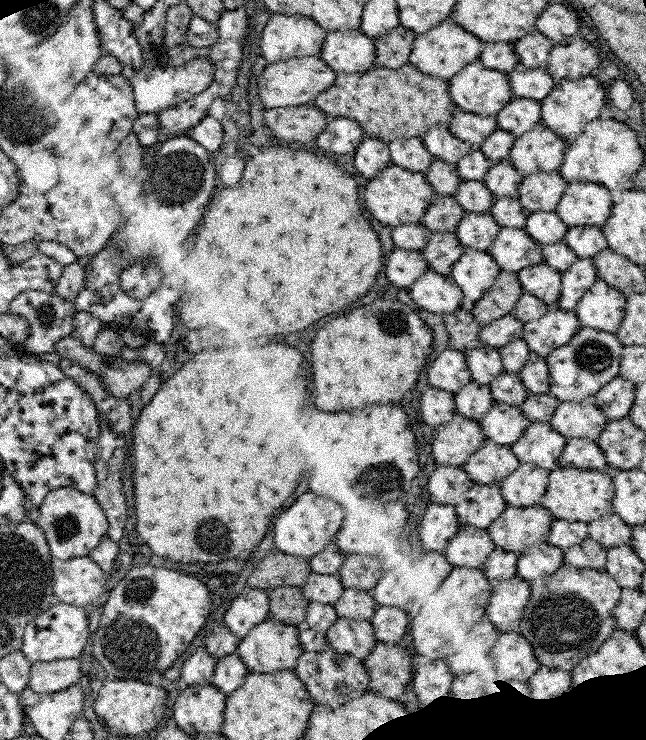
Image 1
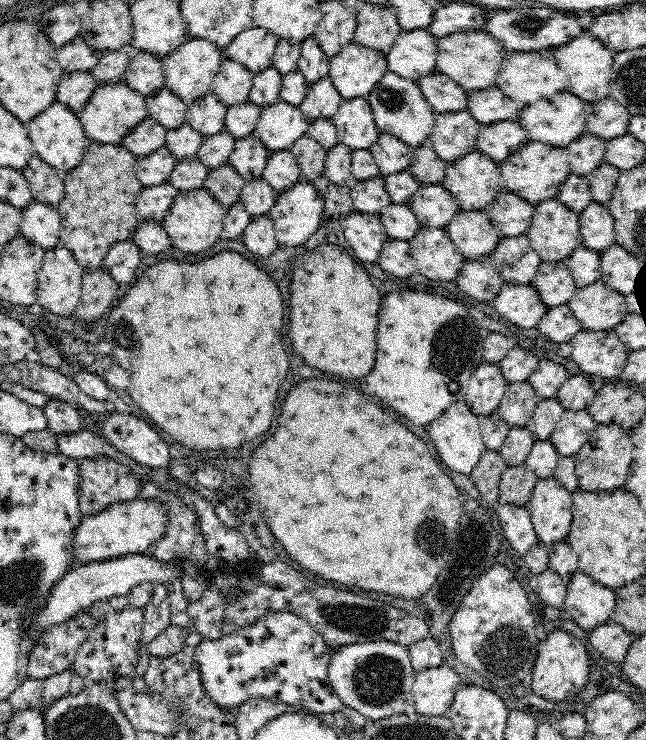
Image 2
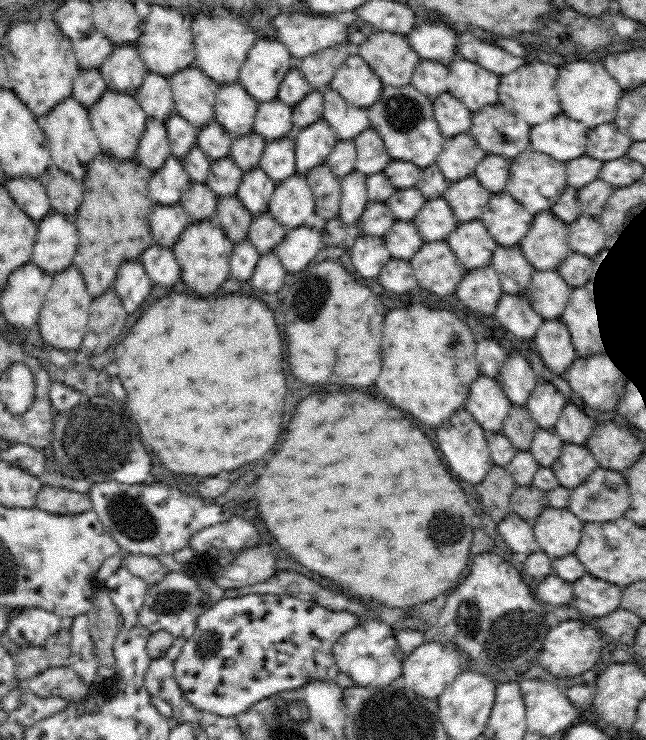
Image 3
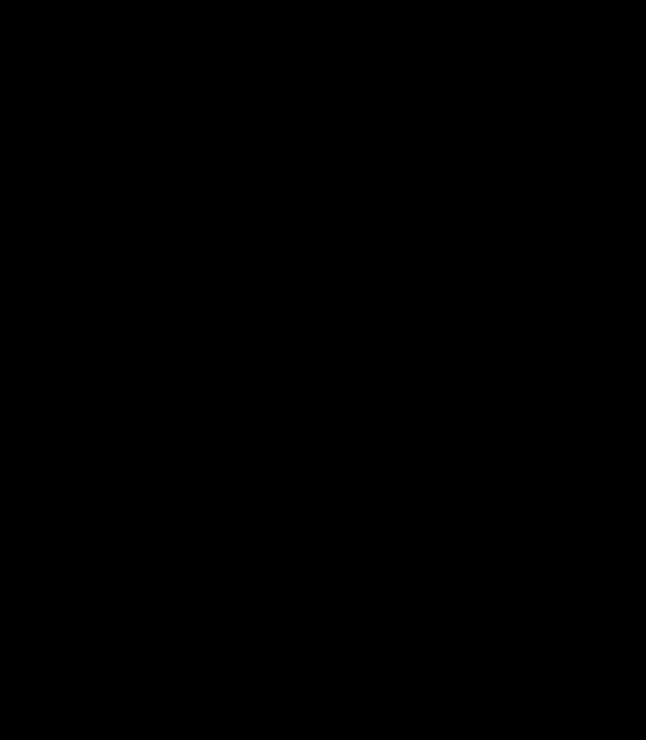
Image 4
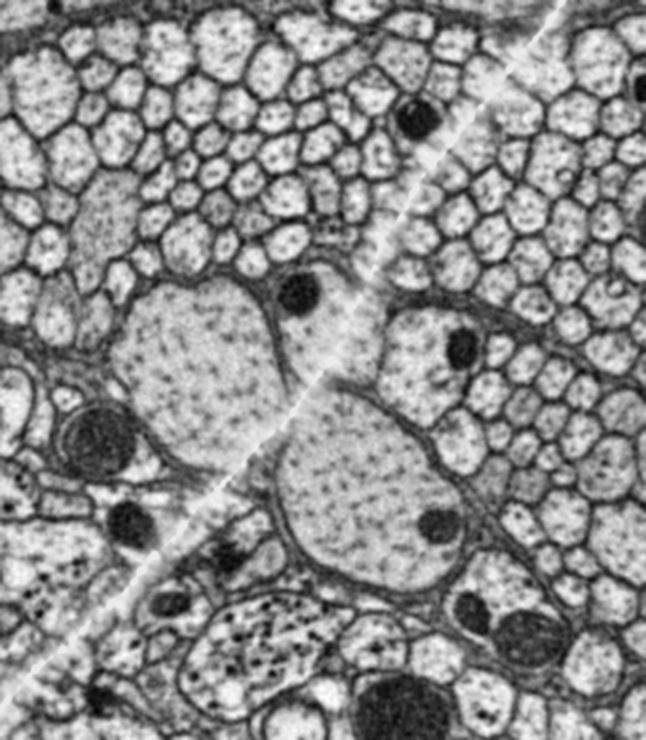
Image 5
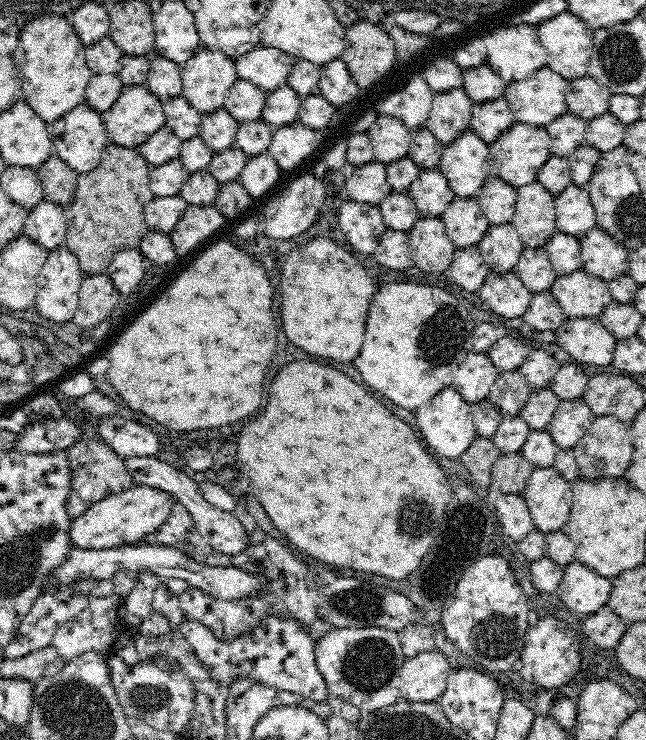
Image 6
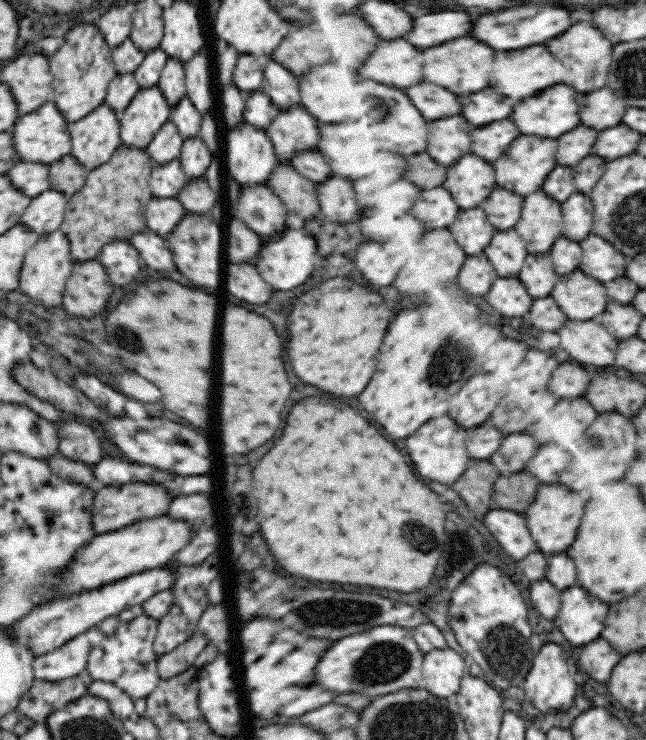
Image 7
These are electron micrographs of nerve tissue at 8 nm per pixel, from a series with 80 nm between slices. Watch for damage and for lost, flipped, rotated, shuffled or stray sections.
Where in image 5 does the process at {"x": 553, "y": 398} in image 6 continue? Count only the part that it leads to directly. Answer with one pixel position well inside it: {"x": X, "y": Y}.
{"x": 552, "y": 419}

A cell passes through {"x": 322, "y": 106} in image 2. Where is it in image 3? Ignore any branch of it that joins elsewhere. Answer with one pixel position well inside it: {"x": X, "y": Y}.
{"x": 313, "y": 147}

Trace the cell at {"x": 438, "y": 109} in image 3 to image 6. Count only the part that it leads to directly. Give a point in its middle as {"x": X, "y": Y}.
{"x": 442, "y": 74}

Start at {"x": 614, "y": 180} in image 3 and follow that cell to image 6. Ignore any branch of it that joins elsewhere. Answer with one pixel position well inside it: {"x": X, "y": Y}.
{"x": 605, "y": 133}

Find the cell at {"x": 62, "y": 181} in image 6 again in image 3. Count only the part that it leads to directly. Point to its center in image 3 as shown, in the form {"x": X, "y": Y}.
{"x": 64, "y": 192}

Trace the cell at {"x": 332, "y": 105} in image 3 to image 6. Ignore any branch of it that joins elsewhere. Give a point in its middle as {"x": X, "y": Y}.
{"x": 337, "y": 85}

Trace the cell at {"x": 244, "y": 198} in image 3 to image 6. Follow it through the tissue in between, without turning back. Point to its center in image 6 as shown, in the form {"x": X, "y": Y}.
{"x": 262, "y": 174}

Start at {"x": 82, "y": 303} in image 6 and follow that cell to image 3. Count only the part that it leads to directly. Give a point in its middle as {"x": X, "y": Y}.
{"x": 107, "y": 315}

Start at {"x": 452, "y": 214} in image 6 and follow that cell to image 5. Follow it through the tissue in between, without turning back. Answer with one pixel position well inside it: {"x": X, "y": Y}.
{"x": 492, "y": 237}

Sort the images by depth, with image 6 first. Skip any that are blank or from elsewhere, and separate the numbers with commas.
6, 2, 7, 1, 5, 3

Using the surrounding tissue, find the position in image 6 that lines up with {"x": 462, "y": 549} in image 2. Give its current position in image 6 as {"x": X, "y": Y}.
{"x": 453, "y": 534}

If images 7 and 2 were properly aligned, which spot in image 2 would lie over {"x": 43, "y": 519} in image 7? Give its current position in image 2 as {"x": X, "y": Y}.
{"x": 27, "y": 492}

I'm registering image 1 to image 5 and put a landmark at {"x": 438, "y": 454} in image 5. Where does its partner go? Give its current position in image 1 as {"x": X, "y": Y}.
{"x": 286, "y": 511}

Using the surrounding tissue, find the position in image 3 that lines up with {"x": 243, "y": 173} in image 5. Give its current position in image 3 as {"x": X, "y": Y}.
{"x": 250, "y": 176}

